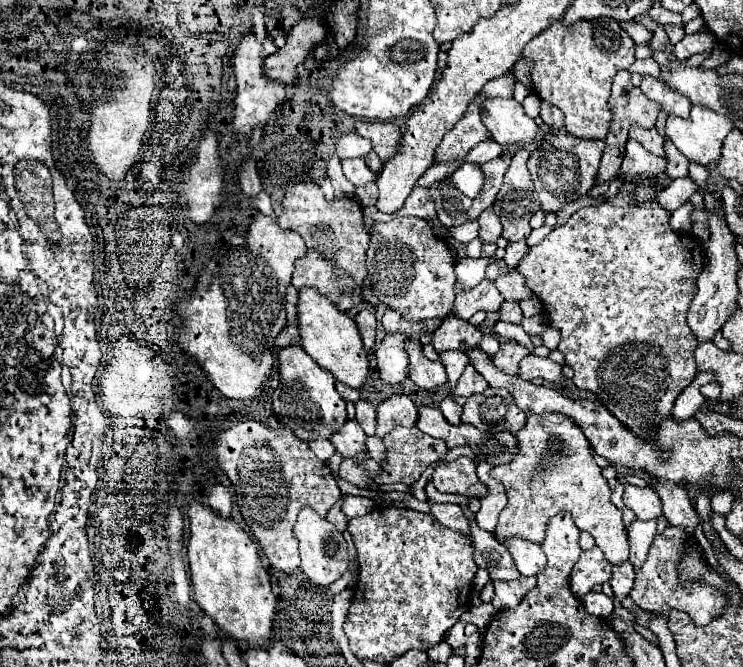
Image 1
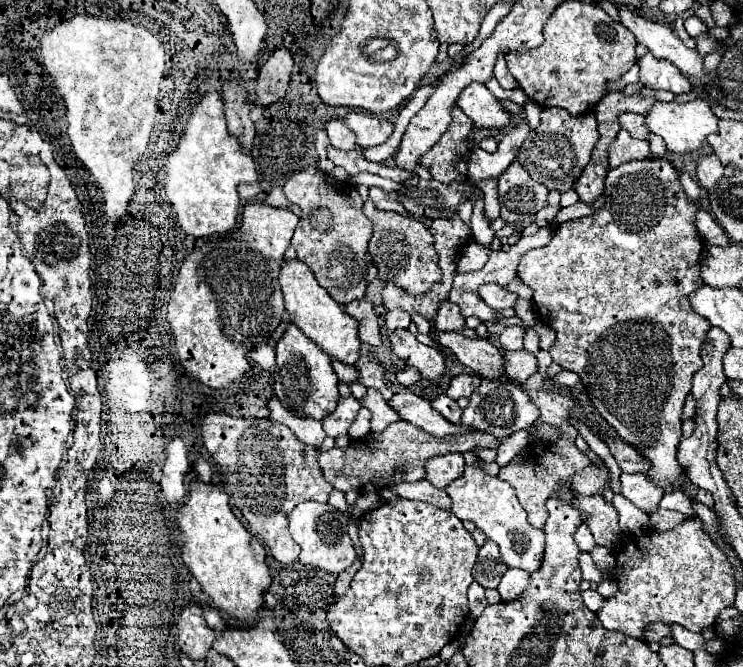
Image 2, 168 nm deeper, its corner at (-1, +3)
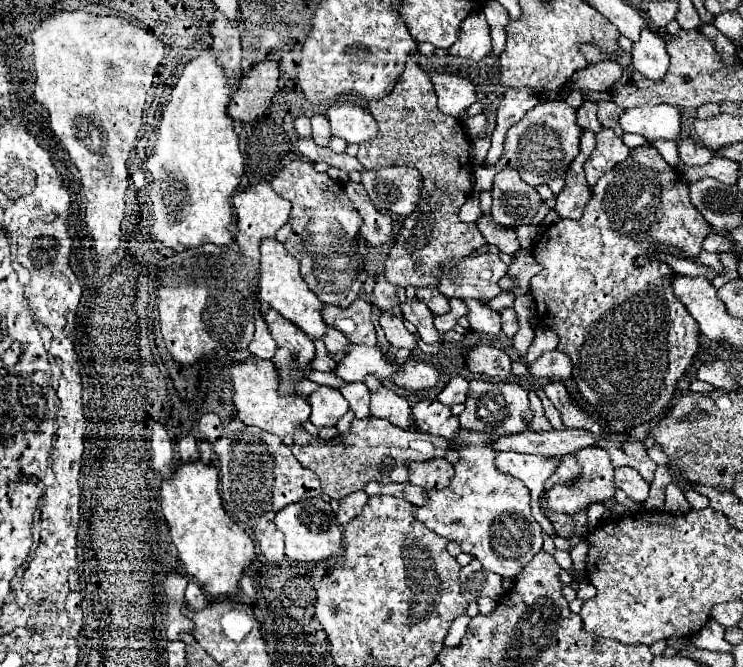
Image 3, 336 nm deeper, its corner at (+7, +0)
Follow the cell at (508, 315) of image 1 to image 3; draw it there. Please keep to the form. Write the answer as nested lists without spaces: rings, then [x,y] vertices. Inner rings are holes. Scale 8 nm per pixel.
[[[480,253],[474,257],[466,257],[456,263],[456,267],[450,271],[450,267],[444,267],[442,271],[446,273],[438,285],[440,293],[446,297],[460,297],[460,299],[478,299],[478,301],[490,301],[502,293],[498,281],[506,275],[506,265],[496,253]]]

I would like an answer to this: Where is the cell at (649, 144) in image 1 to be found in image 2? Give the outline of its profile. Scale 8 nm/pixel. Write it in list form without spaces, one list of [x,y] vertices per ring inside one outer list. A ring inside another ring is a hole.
[[[622,112],[618,116],[618,122],[624,130],[628,130],[628,134],[632,138],[640,138],[644,140],[648,136],[648,130],[644,130],[644,116],[642,114],[634,114],[634,112]]]

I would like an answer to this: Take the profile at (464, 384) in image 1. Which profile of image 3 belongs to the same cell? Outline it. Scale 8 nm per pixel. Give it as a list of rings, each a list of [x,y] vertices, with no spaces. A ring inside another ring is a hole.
[[[454,377],[450,379],[450,383],[440,391],[438,401],[444,405],[454,405],[454,403],[464,403],[466,399],[466,391],[468,391],[468,381],[464,377]]]

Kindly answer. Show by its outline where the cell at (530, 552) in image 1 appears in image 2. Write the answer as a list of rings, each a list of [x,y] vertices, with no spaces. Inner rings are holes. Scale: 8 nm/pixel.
[[[476,458],[476,462],[466,466],[464,474],[446,488],[448,496],[452,498],[450,512],[454,512],[460,520],[474,522],[474,526],[480,528],[488,540],[496,542],[500,548],[500,558],[508,568],[536,572],[544,554],[544,530],[538,530],[528,522],[528,514],[520,506],[514,488],[508,482],[486,474],[480,464],[482,460]]]

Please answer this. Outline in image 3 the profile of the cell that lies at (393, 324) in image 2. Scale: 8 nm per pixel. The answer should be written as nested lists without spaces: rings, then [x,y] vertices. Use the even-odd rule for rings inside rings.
[[[384,277],[376,279],[374,303],[376,303],[376,307],[382,313],[392,313],[394,317],[402,317],[402,313],[400,313],[400,301],[396,297],[396,289]]]

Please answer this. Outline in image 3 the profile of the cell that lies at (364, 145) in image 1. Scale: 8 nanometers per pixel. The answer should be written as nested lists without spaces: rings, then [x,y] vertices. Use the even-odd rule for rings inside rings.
[[[314,115],[312,117],[312,139],[318,147],[328,147],[332,133],[330,133],[330,125],[326,115]]]

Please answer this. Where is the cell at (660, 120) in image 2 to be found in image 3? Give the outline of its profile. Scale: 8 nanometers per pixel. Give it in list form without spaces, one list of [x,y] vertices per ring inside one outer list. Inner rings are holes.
[[[644,105],[626,109],[620,117],[620,125],[626,133],[638,133],[646,141],[654,143],[658,139],[676,141],[680,137],[682,113],[674,105]]]

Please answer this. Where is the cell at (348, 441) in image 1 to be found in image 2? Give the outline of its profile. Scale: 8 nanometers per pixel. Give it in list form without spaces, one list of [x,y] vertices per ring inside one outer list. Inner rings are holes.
[[[352,394],[346,398],[340,396],[336,408],[324,416],[324,432],[332,438],[338,438],[340,434],[348,434],[348,426],[352,426],[358,410],[360,410],[360,402]]]

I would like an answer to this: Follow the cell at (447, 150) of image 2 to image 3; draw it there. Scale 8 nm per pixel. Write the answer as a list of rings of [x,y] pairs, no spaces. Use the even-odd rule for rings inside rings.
[[[418,55],[408,57],[406,69],[400,75],[390,95],[370,101],[370,113],[378,121],[378,135],[360,145],[358,159],[366,170],[387,166],[414,167],[424,177],[424,191],[418,209],[402,223],[400,235],[388,255],[384,277],[394,287],[436,287],[440,283],[440,269],[446,263],[456,263],[472,249],[480,249],[486,241],[476,223],[462,223],[458,211],[472,193],[470,177],[470,141],[464,135],[462,123],[440,113],[436,93],[426,71],[418,67]]]

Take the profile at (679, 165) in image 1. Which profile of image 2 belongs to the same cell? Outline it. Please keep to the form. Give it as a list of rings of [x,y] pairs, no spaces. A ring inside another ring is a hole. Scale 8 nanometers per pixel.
[[[648,134],[648,144],[650,144],[650,152],[654,154],[654,156],[664,156],[664,152],[666,152],[666,146],[664,146],[664,140],[660,138],[660,136],[656,136],[656,134]]]

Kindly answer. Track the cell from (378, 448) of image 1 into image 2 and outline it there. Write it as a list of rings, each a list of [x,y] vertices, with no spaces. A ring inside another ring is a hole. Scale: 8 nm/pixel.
[[[360,408],[360,414],[352,422],[352,426],[348,430],[348,436],[352,440],[360,440],[360,438],[364,438],[370,432],[370,418],[372,418],[372,414],[366,414],[366,412],[368,412],[366,408]]]

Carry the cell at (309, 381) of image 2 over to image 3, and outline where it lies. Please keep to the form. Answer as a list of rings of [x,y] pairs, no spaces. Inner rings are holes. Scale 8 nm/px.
[[[274,309],[266,311],[264,315],[272,339],[276,341],[278,349],[272,357],[274,369],[280,375],[278,393],[282,397],[300,395],[296,385],[312,373],[312,359],[314,359],[314,343],[290,321],[286,321]]]

